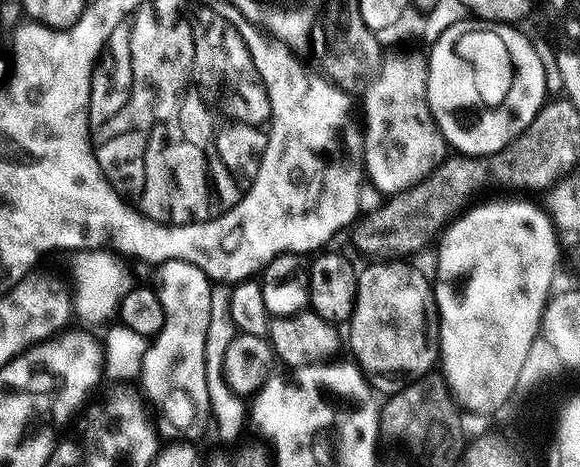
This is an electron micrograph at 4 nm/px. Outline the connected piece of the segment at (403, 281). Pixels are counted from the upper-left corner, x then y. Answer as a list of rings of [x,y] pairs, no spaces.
[[[374,261],[371,267],[358,271],[356,301],[348,320],[350,351],[363,375],[375,392],[389,397],[410,383],[435,370],[440,359],[438,350],[438,306],[434,304],[431,280],[422,271],[409,267],[406,261]]]

